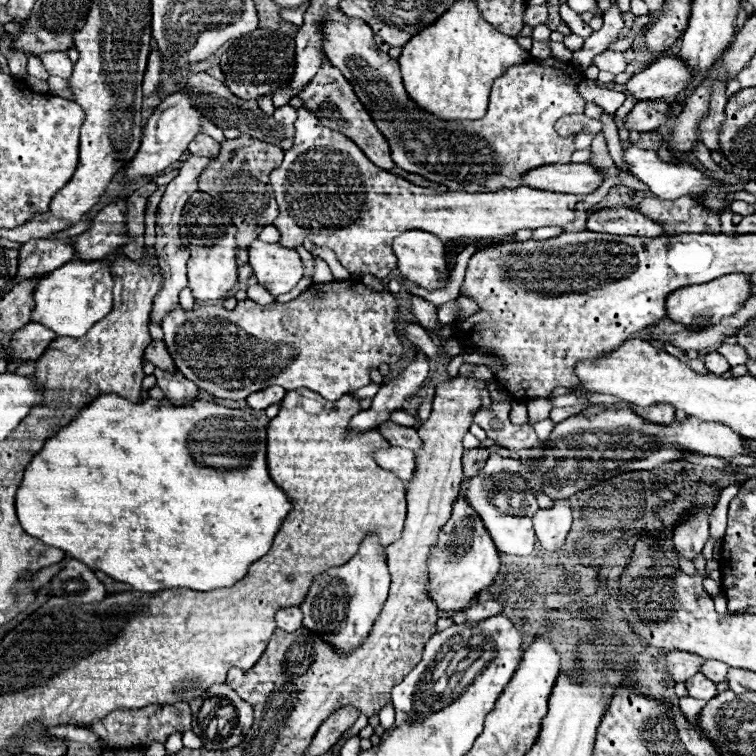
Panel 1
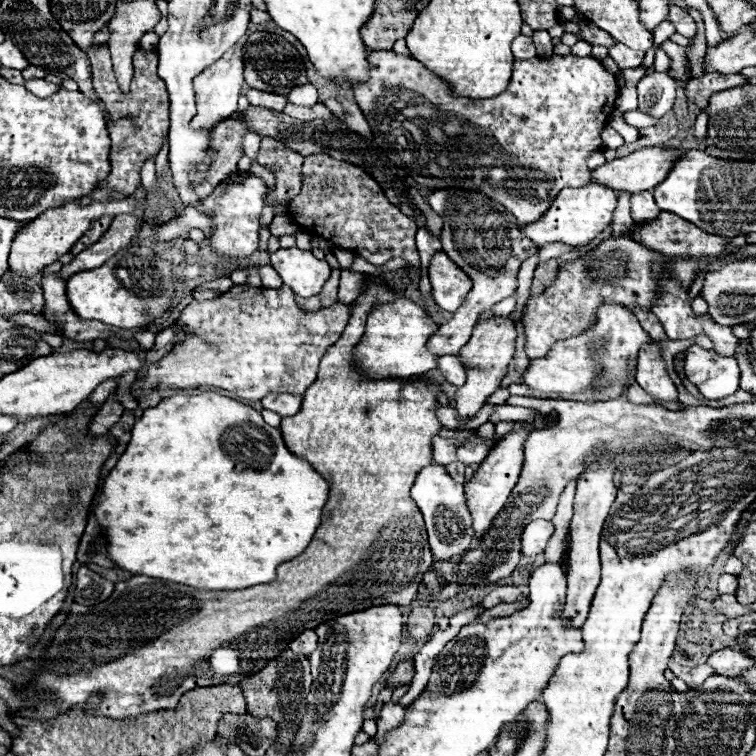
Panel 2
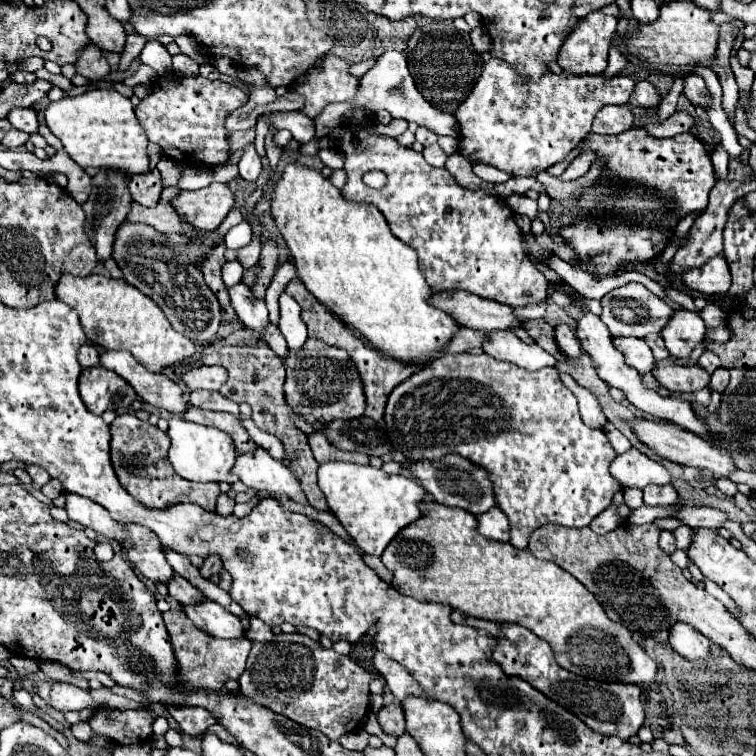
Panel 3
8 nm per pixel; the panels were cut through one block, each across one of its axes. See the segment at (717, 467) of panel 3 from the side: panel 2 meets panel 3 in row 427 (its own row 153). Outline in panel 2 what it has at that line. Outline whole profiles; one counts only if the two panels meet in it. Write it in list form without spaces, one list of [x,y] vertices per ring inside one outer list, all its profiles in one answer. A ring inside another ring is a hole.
[[[660,146],[642,148],[642,150],[636,150],[634,154],[610,160],[610,162],[594,168],[592,170],[592,182],[610,188],[616,194],[624,194],[624,192],[636,194],[636,192],[642,192],[642,190],[654,190],[668,176],[672,162],[678,158],[678,154],[680,154],[680,150],[664,150]]]

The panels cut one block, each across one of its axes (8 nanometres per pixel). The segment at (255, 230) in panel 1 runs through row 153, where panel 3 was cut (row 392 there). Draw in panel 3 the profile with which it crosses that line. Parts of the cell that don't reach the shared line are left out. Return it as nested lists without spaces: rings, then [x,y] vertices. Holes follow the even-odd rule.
[[[240,328],[234,334],[230,334],[228,338],[218,338],[214,342],[210,342],[202,350],[202,358],[204,358],[204,364],[220,364],[228,370],[228,380],[220,388],[220,394],[232,402],[248,402],[252,406],[252,420],[256,422],[256,426],[264,432],[274,434],[284,444],[288,468],[300,480],[310,506],[314,506],[320,512],[330,512],[326,498],[316,484],[318,462],[312,456],[308,438],[296,426],[292,426],[292,410],[286,404],[284,390],[282,390],[284,378],[286,378],[284,364],[268,348],[264,338],[260,338],[260,334],[252,334],[252,330],[248,330],[248,328]]]

